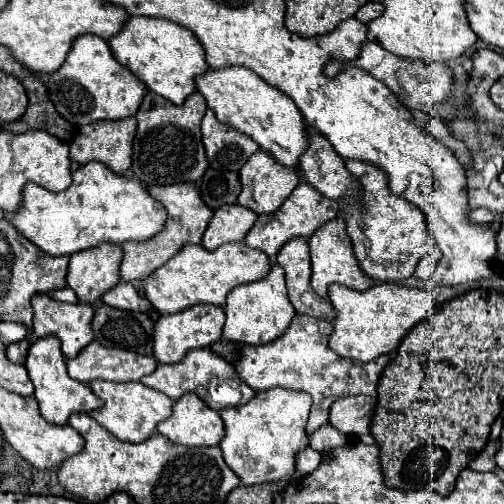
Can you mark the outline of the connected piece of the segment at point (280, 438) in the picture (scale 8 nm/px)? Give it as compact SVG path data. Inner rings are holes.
M292 389L258 391L246 405L220 411L226 435L220 441L226 465L240 477L242 485L272 483L296 473L296 453L308 447L304 431L310 413L310 395Z

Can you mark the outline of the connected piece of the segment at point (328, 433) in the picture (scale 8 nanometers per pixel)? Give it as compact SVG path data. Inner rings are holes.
M322 425L320 429L316 429L312 435L310 435L310 447L320 451L320 453L326 453L326 451L332 451L336 447L342 447L346 445L348 439L344 433L340 433L338 429L334 429L332 425Z

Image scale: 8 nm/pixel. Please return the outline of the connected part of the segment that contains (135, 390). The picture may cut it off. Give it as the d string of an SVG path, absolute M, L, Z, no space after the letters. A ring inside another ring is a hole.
M94 381L90 389L104 401L100 411L92 411L92 417L106 427L120 441L144 441L156 433L156 425L170 417L172 399L156 389L148 389L142 383L110 383L110 381Z

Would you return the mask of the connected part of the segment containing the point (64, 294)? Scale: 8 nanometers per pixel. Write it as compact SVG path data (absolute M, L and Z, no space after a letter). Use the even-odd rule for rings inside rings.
M64 287L64 289L58 289L58 291L50 291L50 293L46 293L48 297L52 297L52 299L56 299L56 301L64 301L64 303L78 303L78 297L68 289L68 287Z

